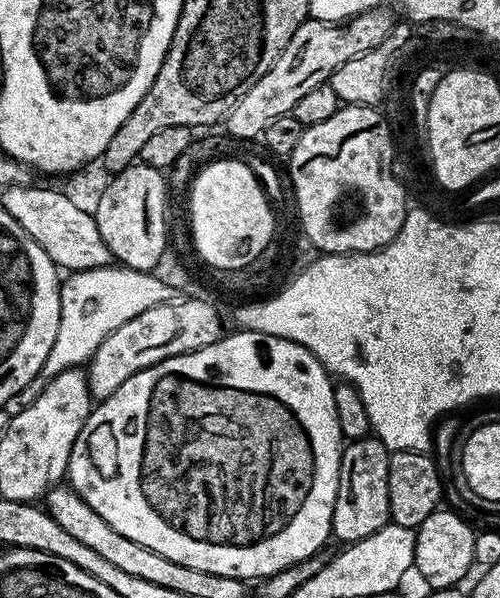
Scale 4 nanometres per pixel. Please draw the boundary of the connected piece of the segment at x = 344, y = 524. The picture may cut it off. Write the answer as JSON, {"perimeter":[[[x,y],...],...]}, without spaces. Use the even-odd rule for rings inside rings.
{"perimeter":[[[373,435],[348,442],[342,448],[332,532],[332,536],[338,537],[341,543],[362,541],[367,539],[367,535],[375,535],[384,525],[390,524],[387,487],[389,454],[390,450],[385,448],[385,444]]]}

